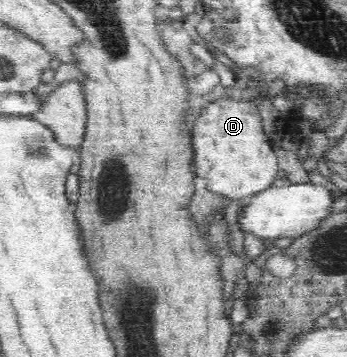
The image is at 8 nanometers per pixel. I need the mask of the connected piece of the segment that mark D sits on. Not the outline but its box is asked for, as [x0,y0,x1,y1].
[193,95,282,201]

